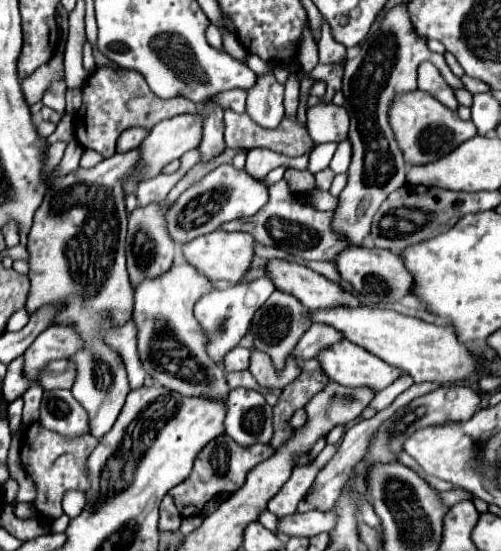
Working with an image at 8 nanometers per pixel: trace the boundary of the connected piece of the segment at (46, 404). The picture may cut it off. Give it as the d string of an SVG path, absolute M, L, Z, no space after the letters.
M68 389L44 391L40 405L40 423L62 435L88 433L88 415Z

